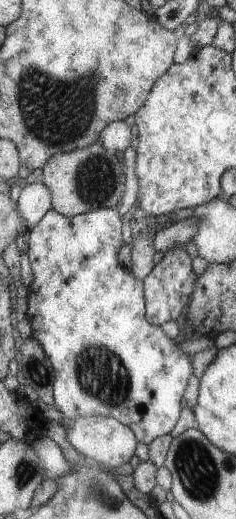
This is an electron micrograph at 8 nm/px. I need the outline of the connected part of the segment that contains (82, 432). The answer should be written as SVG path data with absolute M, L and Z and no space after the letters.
M61 415L60 424L67 435L69 444L83 457L93 460L103 466L113 470L120 464L125 464L131 456L135 455L135 449L138 442L135 434L127 425L120 424L112 417L103 417L100 415L80 415L79 417L69 419Z

